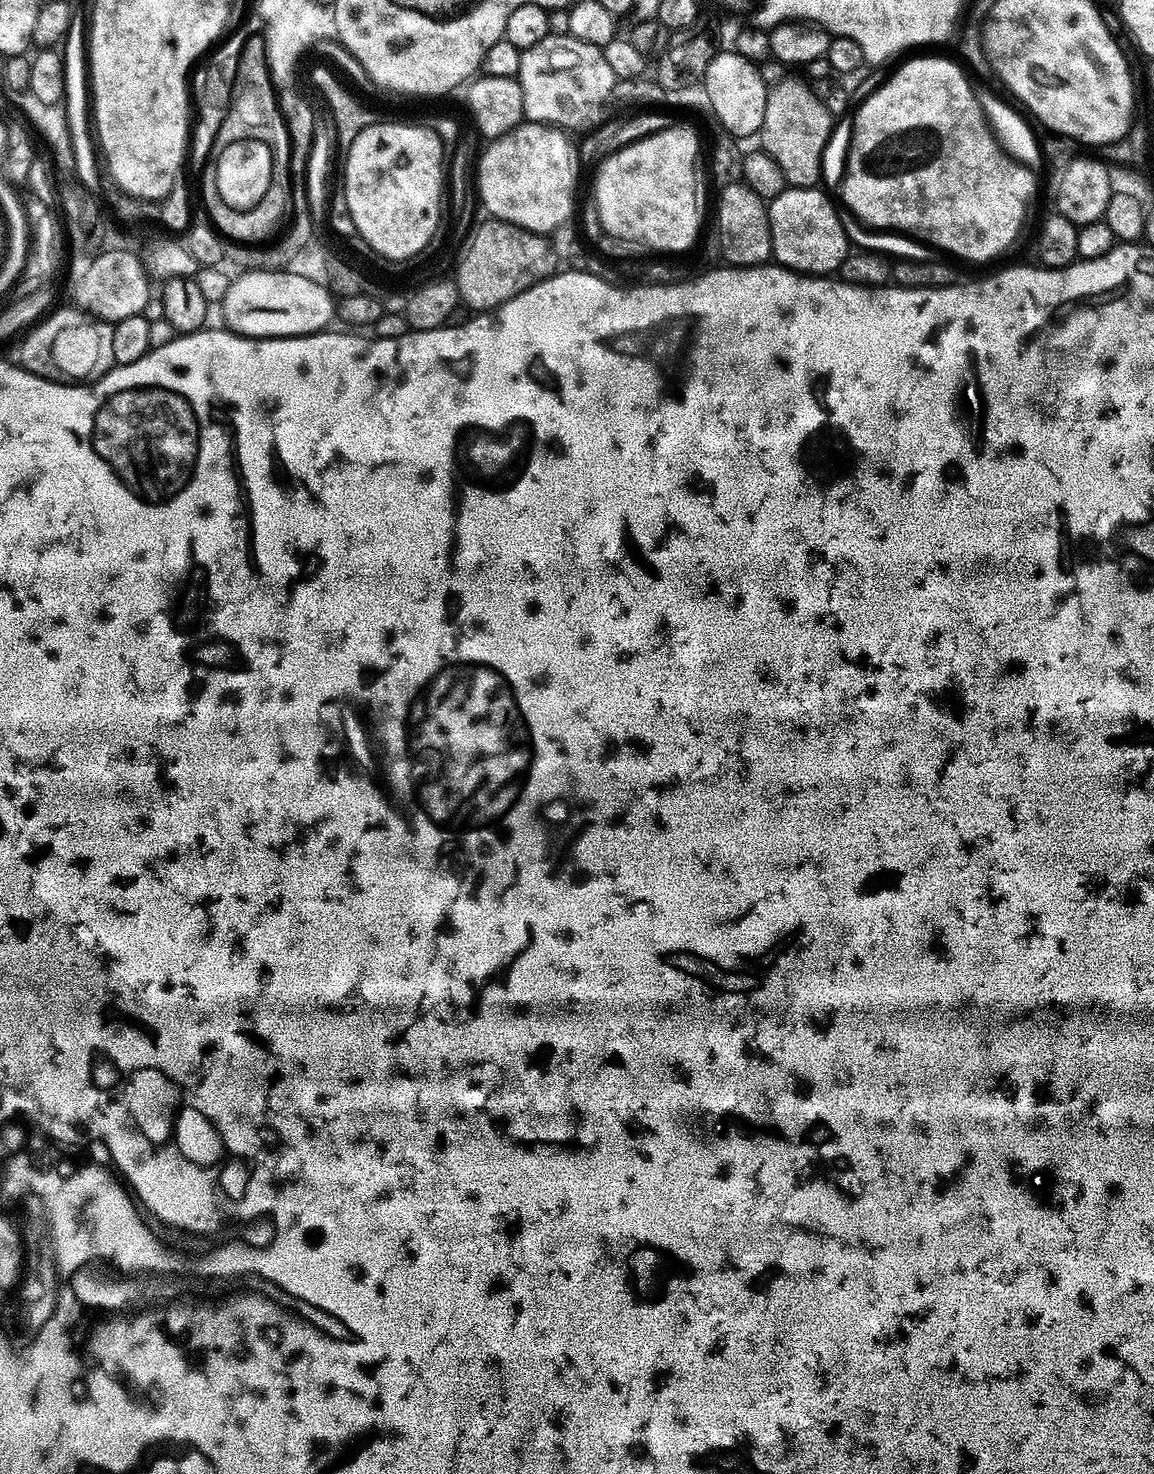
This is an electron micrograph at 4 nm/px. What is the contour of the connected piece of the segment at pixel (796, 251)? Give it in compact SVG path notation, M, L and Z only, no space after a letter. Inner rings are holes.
M791 186L784 189L782 194L778 194L772 200L767 201L768 205L768 221L770 222L770 234L772 235L772 254L775 263L791 268L794 272L801 274L836 274L839 273L842 262L848 256L850 251L850 241L846 234L846 230L843 229L842 222L839 221L839 214L837 205L832 205L832 200L826 193L820 192L819 187L815 188L793 188Z

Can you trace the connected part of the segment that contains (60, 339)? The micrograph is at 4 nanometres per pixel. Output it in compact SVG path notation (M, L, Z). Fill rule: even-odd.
M55 312L47 317L56 334L48 346L48 370L41 377L57 382L95 382L105 376L114 367L112 324L95 318L71 316L68 312Z

